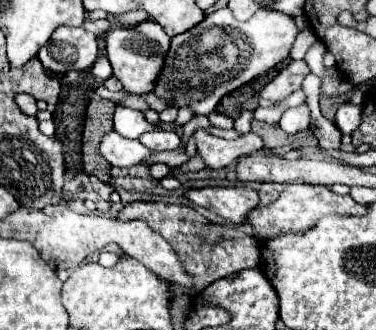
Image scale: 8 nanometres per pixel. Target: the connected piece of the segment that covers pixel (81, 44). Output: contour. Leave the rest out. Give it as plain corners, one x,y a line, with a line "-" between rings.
57,27
51,39
39,49
37,57
45,69
55,71
55,73
65,73
71,69
83,71
83,69
89,69
93,61
97,59
97,39
93,33
85,31
83,27

